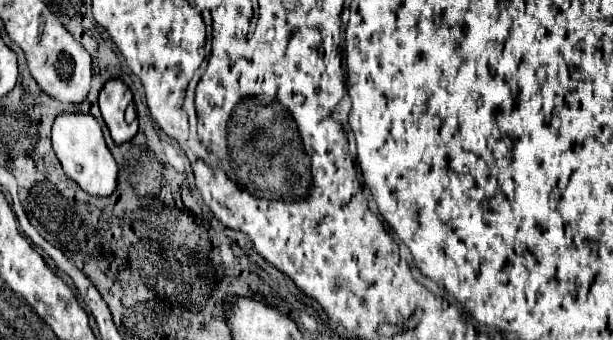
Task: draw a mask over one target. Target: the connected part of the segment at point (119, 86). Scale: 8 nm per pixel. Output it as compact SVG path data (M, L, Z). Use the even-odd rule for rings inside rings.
M118 78L108 80L98 94L98 104L100 104L102 118L110 130L110 136L116 144L128 142L136 136L138 122L134 120L132 124L128 124L124 118L126 106L132 104L132 92L122 80Z

